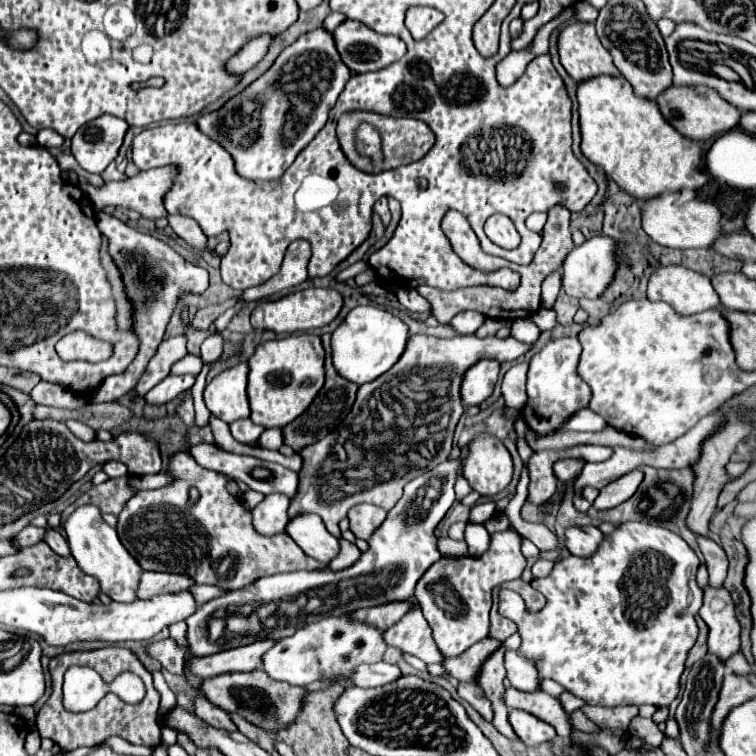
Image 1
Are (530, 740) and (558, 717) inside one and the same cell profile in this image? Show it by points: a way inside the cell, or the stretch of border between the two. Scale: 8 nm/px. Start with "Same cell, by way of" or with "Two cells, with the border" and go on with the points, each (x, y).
Two cells, with the border (508, 710), (518, 709), (522, 712), (531, 713), (531, 715), (538, 717), (538, 720), (544, 721), (546, 724), (552, 725), (556, 729), (557, 736)

